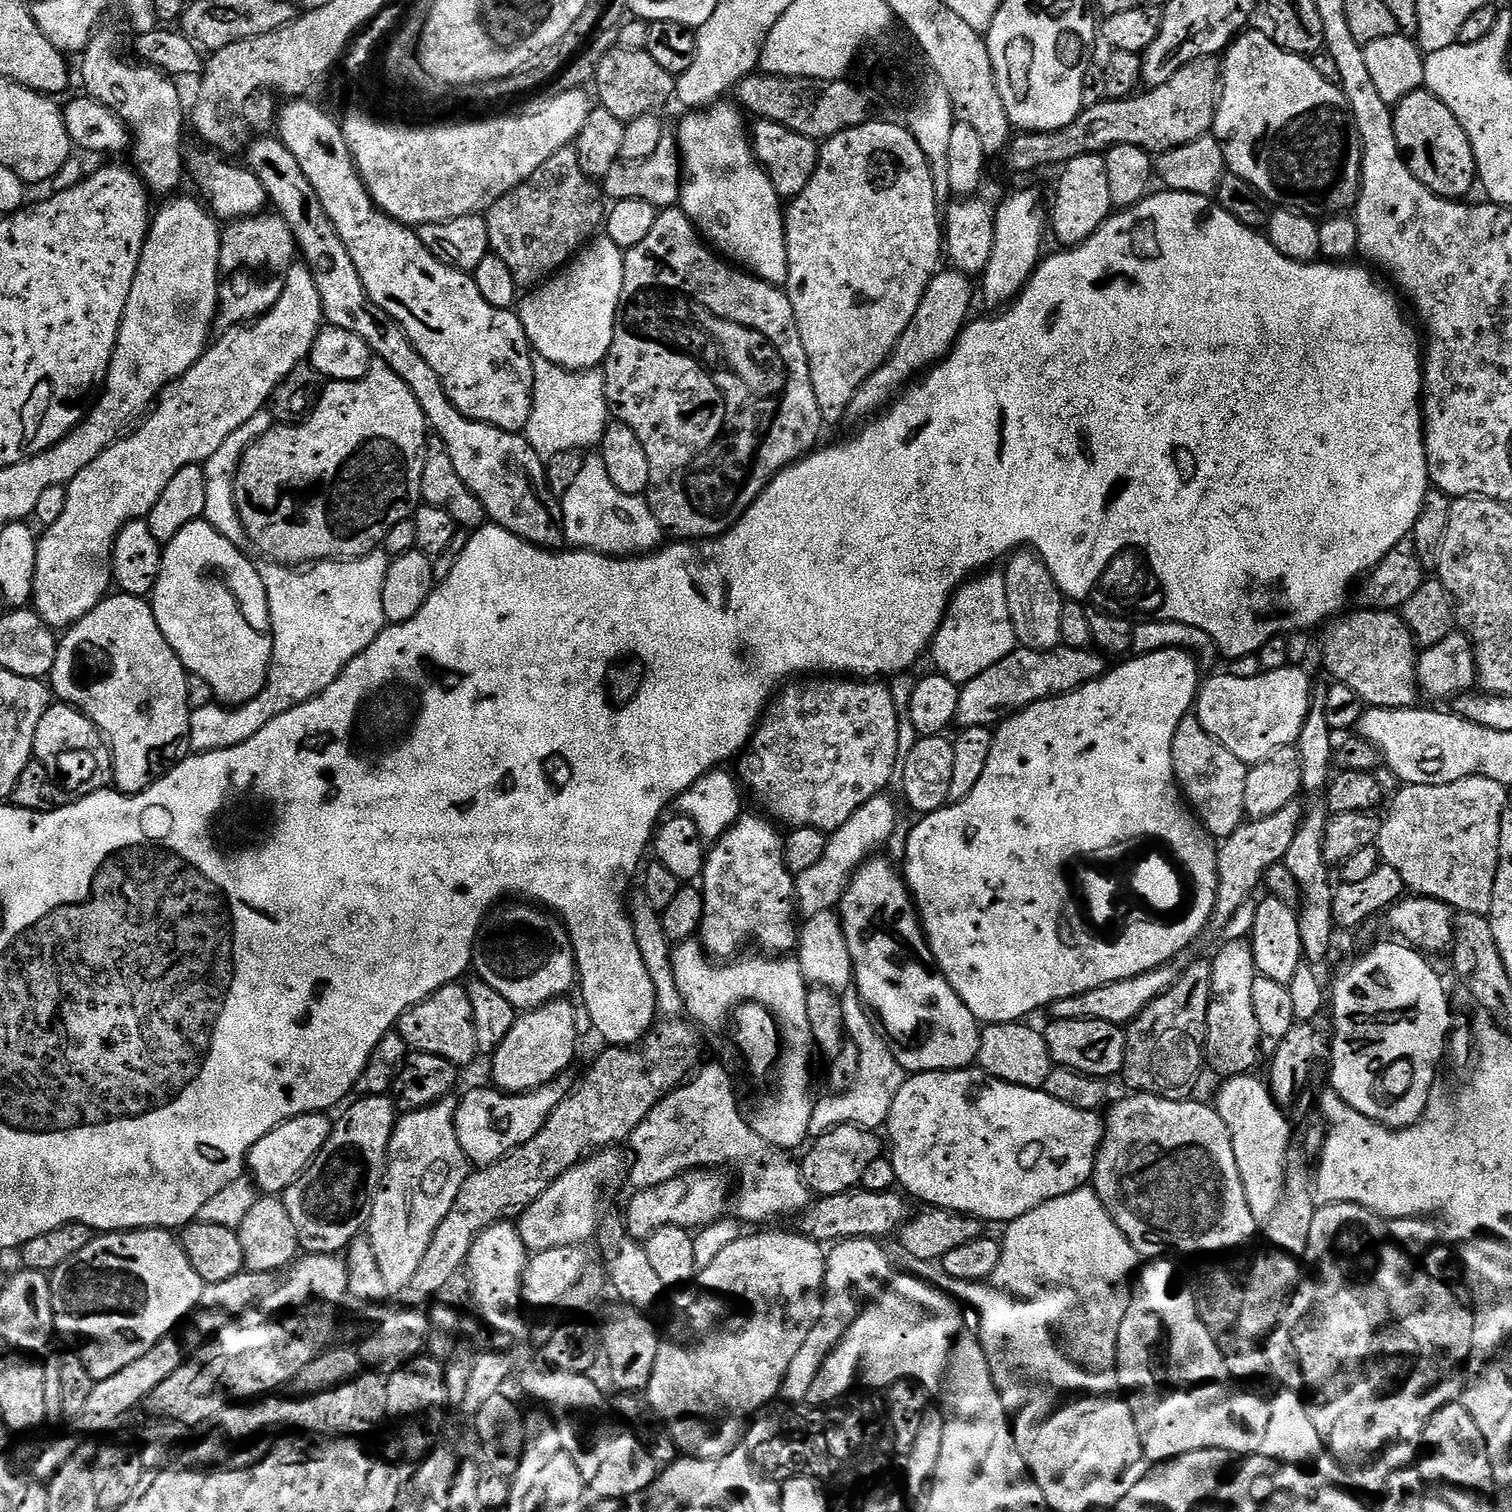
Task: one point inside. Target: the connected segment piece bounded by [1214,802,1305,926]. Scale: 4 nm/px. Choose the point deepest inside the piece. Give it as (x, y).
(1244, 859)

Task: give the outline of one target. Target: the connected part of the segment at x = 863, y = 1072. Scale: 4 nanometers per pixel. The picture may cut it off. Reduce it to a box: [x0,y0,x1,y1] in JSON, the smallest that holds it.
[812,990,906,1137]

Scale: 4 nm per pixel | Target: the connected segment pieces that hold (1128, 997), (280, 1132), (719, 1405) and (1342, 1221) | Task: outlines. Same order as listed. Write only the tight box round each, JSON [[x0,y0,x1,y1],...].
[[1050,962,1181,1026],[246,1112,334,1194],[646,1230,825,1460],[1286,1204,1474,1493]]

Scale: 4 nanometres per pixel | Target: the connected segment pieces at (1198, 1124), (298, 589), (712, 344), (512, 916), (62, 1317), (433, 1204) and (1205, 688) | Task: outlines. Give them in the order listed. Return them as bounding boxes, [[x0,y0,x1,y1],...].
[[1090,1092,1258,1258],[186,550,390,754],[602,206,822,542],[472,902,578,1010],[50,1228,206,1381],[366,1098,466,1290],[1194,666,1314,764]]

